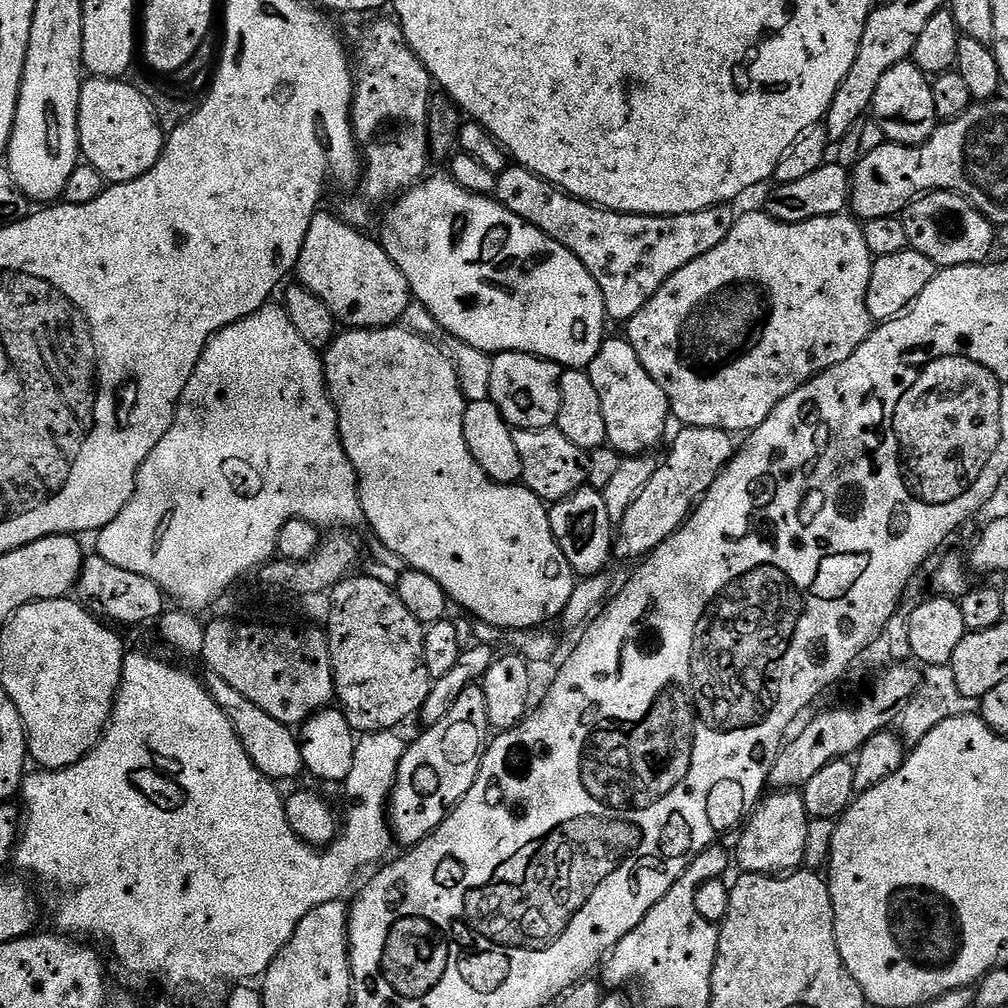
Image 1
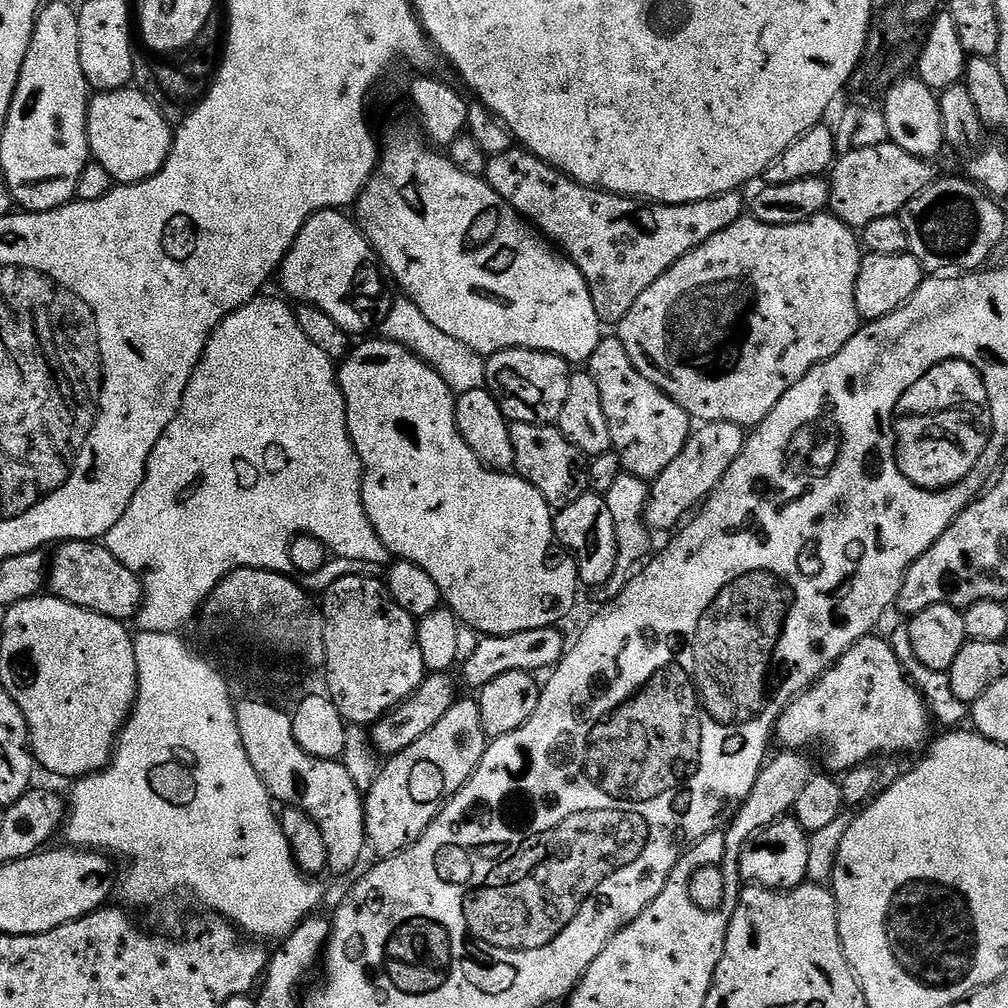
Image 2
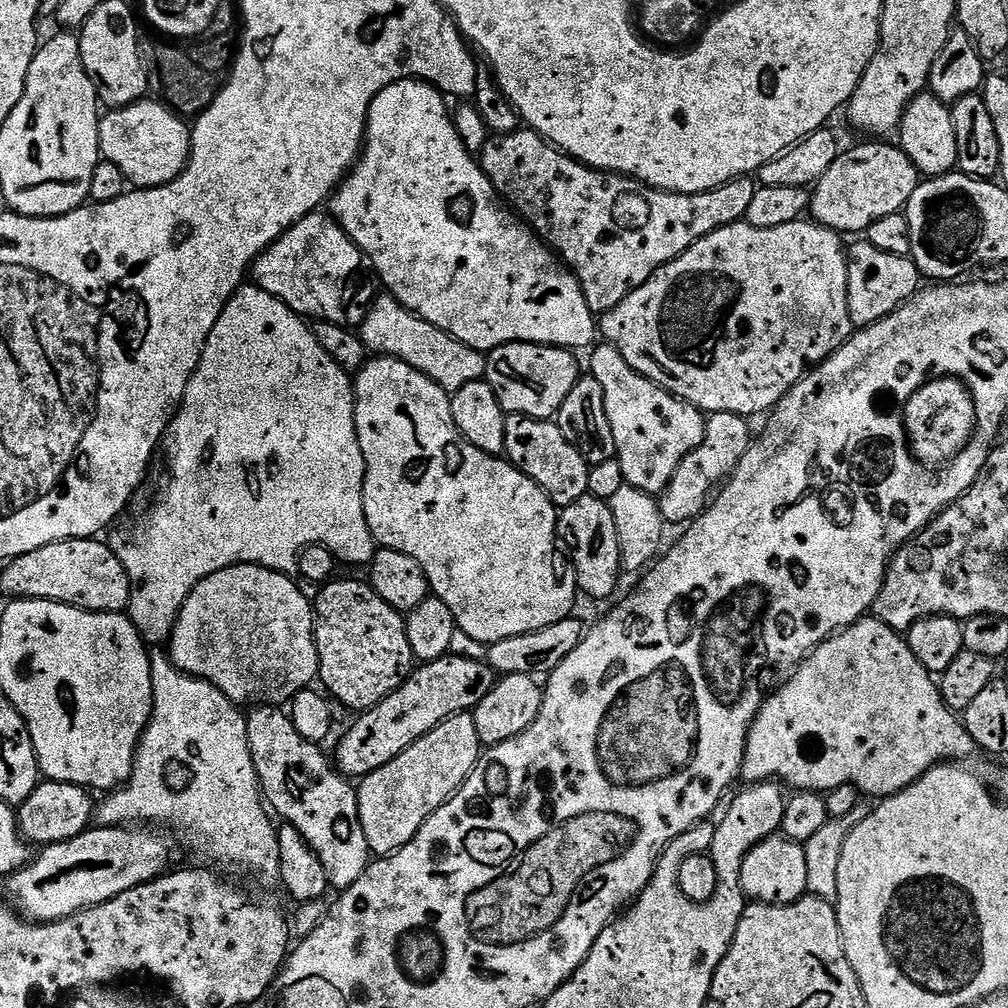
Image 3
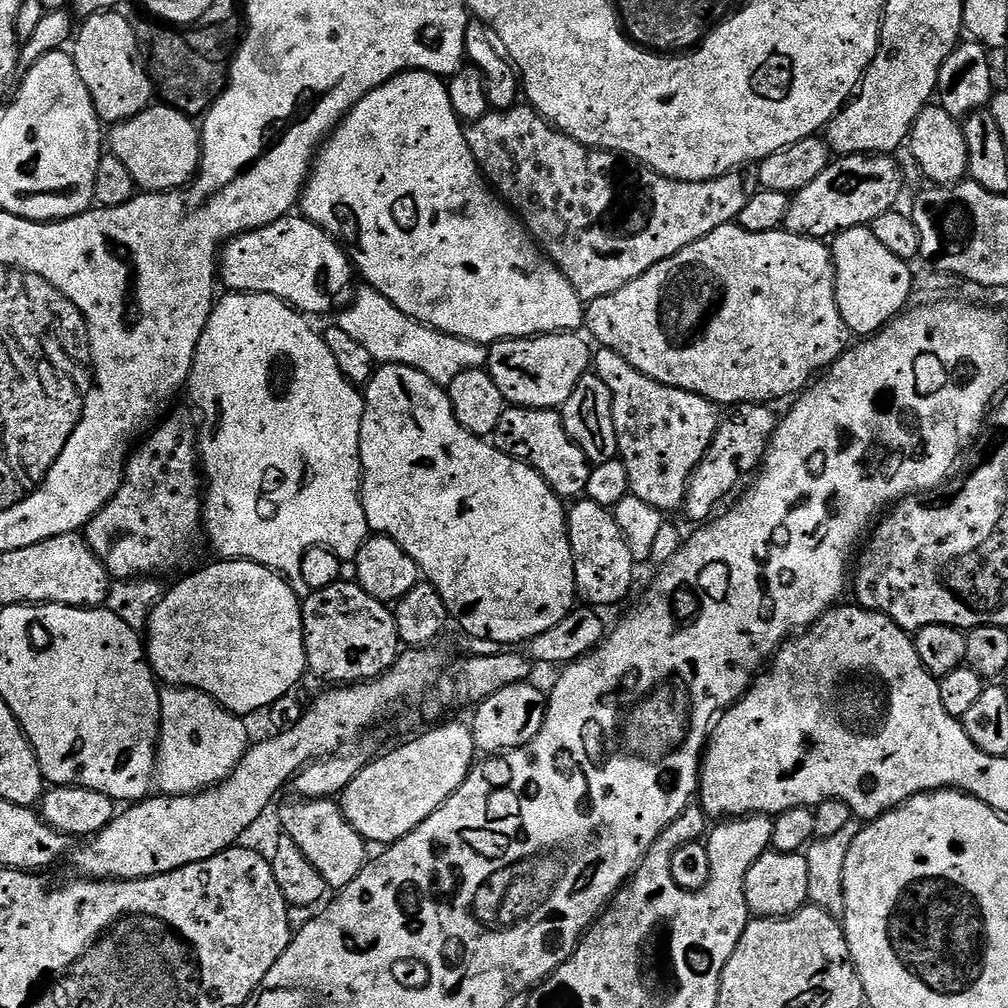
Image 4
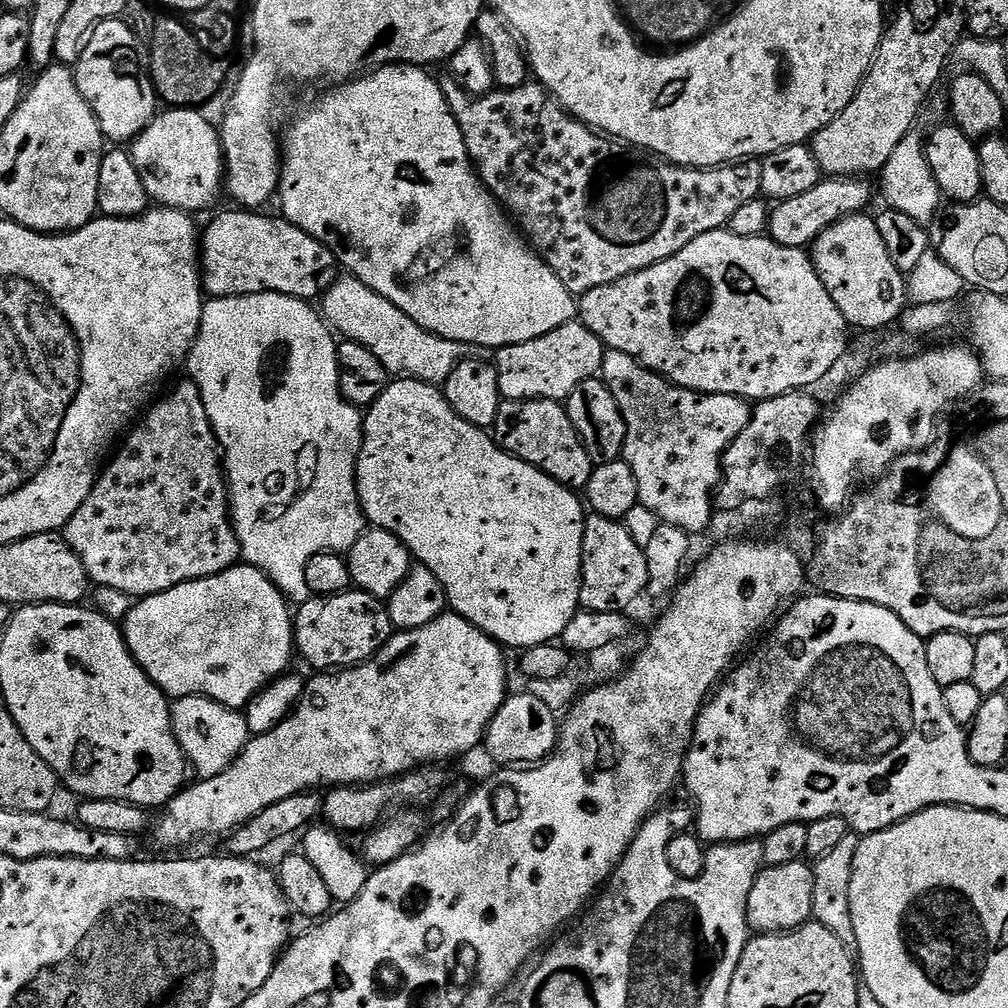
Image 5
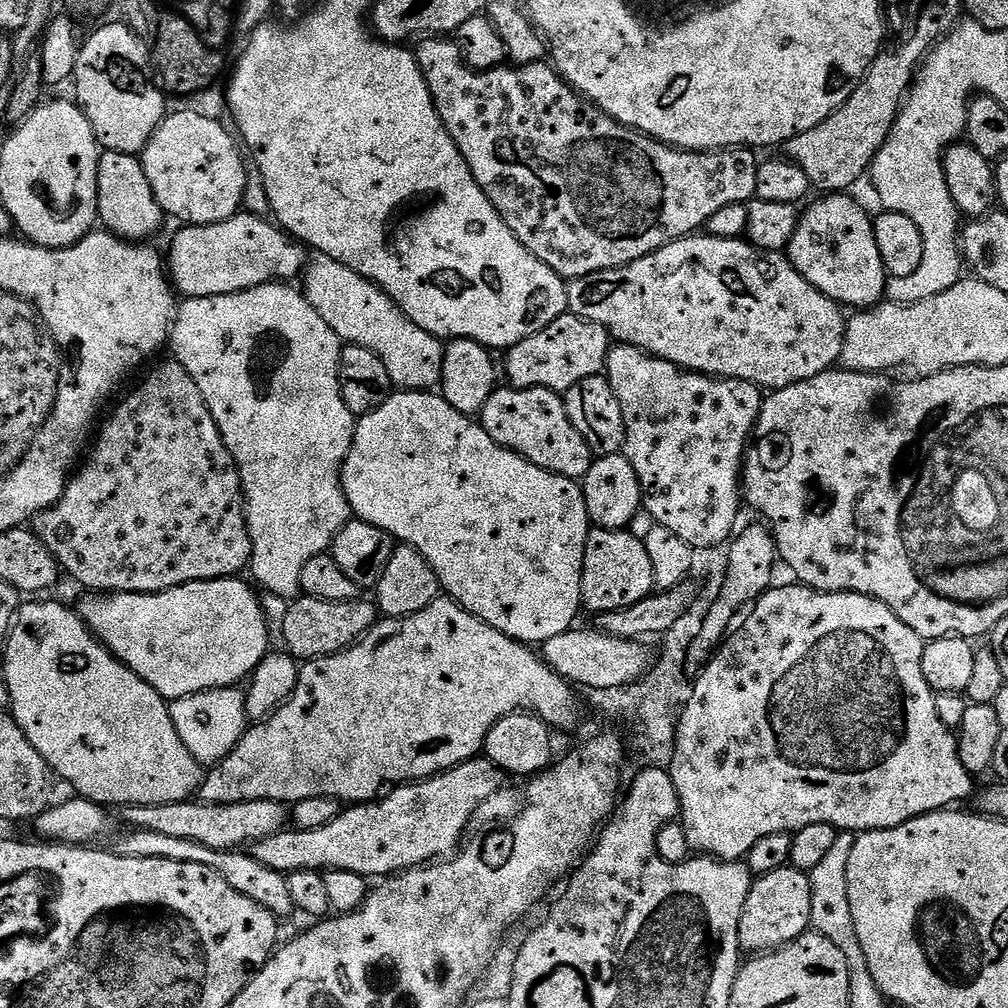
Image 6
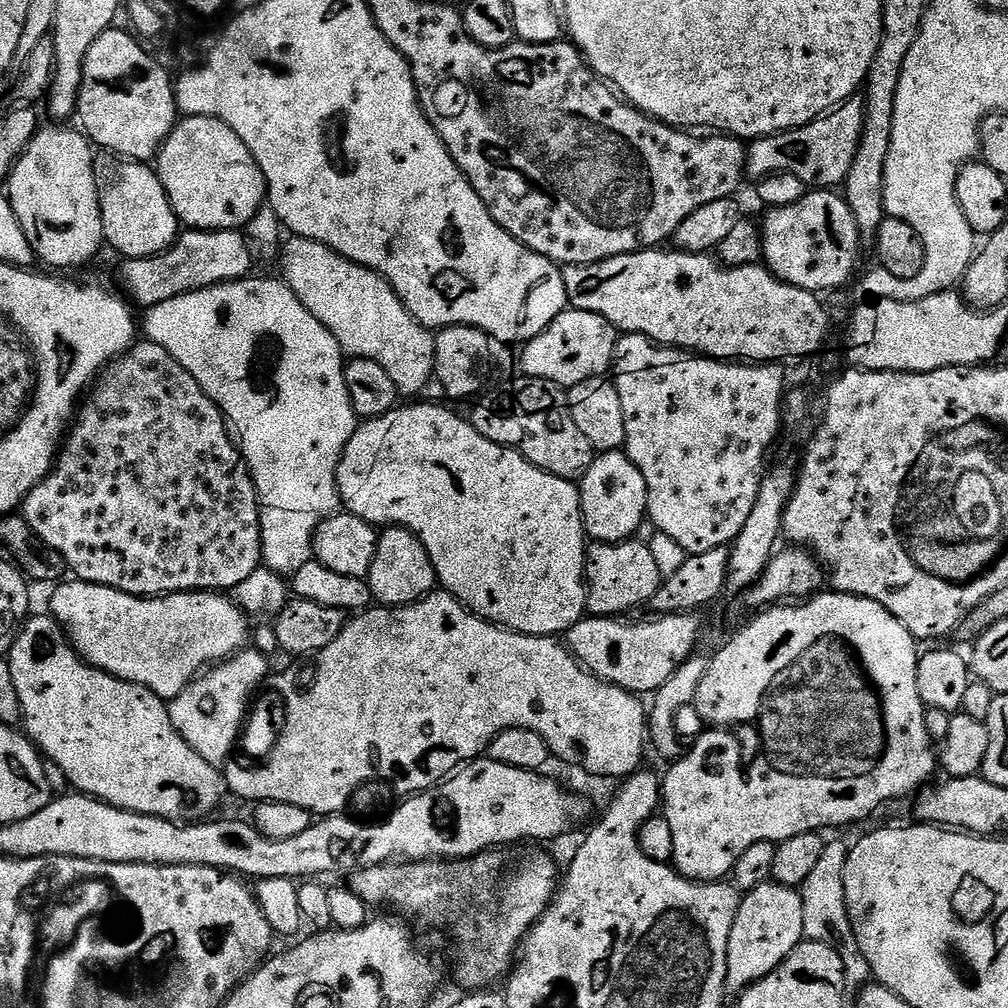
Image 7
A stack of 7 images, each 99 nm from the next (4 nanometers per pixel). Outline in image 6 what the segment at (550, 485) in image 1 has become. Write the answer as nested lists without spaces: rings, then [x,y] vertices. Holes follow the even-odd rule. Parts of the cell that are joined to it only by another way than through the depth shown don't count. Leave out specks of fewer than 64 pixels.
[[[497,386],[478,413],[478,423],[498,442],[534,466],[571,480],[583,481],[594,459],[588,443],[578,434],[564,405],[564,397],[548,388]]]

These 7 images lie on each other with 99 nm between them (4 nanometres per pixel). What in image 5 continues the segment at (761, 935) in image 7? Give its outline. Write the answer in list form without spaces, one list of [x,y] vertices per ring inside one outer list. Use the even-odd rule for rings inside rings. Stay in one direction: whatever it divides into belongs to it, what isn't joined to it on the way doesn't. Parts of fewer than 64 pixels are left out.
[[[804,860],[786,862],[782,866],[764,866],[750,886],[748,899],[748,927],[753,933],[790,932],[813,919],[813,865]]]

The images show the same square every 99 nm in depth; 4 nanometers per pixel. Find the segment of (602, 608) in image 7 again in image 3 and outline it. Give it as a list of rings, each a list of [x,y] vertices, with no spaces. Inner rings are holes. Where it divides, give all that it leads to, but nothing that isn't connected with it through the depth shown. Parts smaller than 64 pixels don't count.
[[[587,495],[559,509],[556,535],[559,543],[568,547],[568,556],[572,559],[571,571],[576,577],[577,589],[583,595],[585,592],[596,600],[604,600],[618,592],[622,573],[618,530],[614,526],[614,514],[610,514],[607,500]]]

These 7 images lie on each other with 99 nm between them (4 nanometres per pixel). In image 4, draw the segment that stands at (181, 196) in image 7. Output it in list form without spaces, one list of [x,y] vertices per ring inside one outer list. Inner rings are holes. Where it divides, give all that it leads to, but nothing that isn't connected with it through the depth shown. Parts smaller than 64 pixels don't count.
[[[160,102],[149,106],[134,118],[111,125],[106,144],[111,155],[122,160],[137,189],[144,192],[175,192],[187,188],[200,171],[201,129],[194,125],[193,117],[184,116],[176,108]]]

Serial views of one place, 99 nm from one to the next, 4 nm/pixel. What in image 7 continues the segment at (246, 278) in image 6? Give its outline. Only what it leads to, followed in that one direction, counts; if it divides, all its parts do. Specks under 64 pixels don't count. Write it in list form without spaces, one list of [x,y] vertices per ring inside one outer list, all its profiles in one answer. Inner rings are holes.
[[[184,230],[177,235],[176,243],[172,247],[167,248],[165,252],[160,252],[156,256],[137,256],[135,258],[128,258],[123,261],[124,265],[120,268],[120,284],[124,289],[122,289],[123,295],[127,297],[133,305],[139,306],[141,304],[144,310],[158,306],[162,302],[170,302],[170,298],[178,298],[182,294],[187,292],[197,292],[203,288],[212,288],[215,284],[231,284],[233,280],[243,280],[249,275],[248,272],[252,268],[252,252],[254,256],[254,248],[250,243],[250,240],[243,231],[233,230],[231,232],[201,232],[199,230]]]

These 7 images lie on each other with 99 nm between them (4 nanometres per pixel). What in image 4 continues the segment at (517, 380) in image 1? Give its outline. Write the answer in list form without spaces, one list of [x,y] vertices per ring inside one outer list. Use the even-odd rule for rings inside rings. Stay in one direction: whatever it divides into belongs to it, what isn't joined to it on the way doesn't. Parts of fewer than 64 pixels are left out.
[[[553,332],[518,340],[500,340],[488,348],[486,370],[509,405],[563,409],[570,394],[574,394],[574,386],[578,386],[582,377],[589,375],[594,360],[593,349],[588,349],[589,341],[581,336],[576,332]]]

